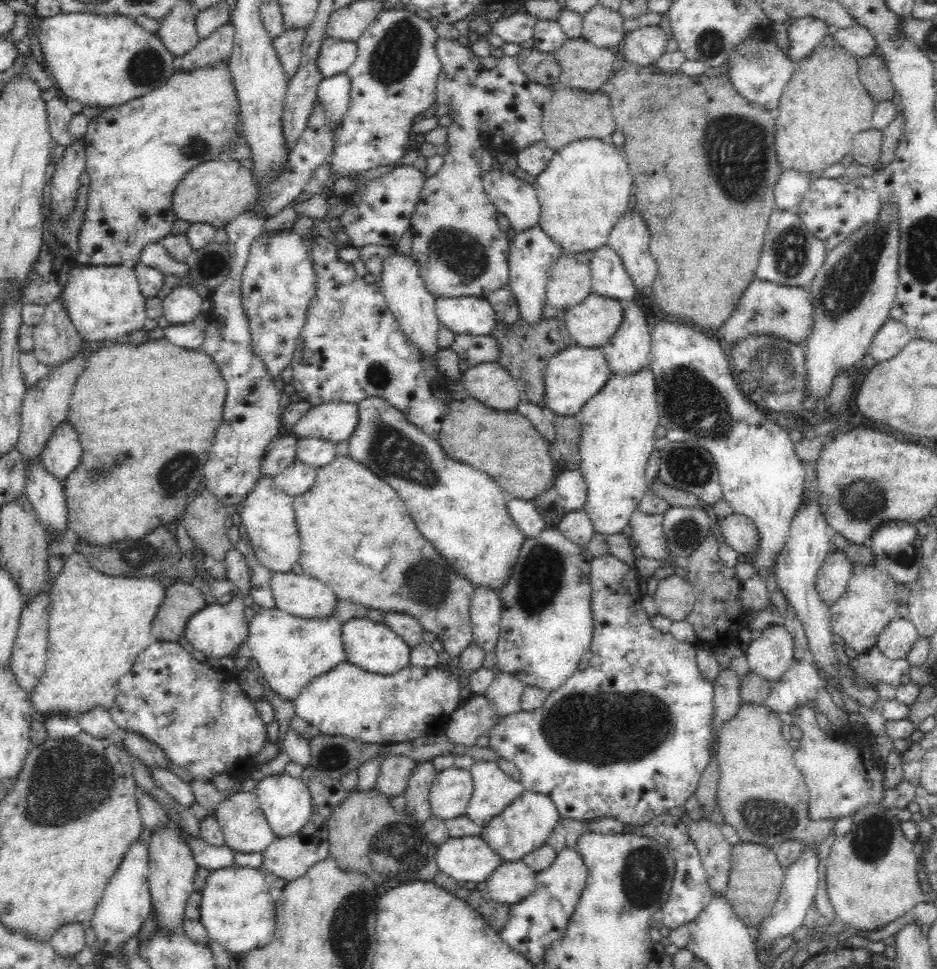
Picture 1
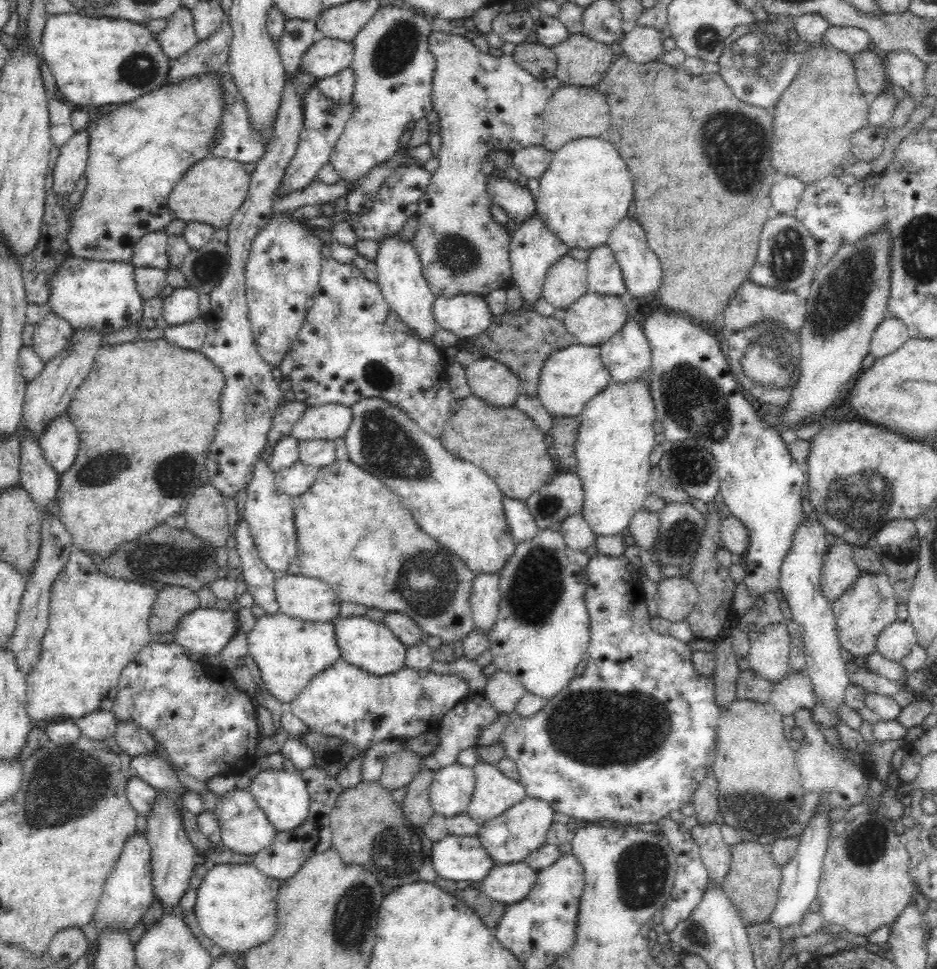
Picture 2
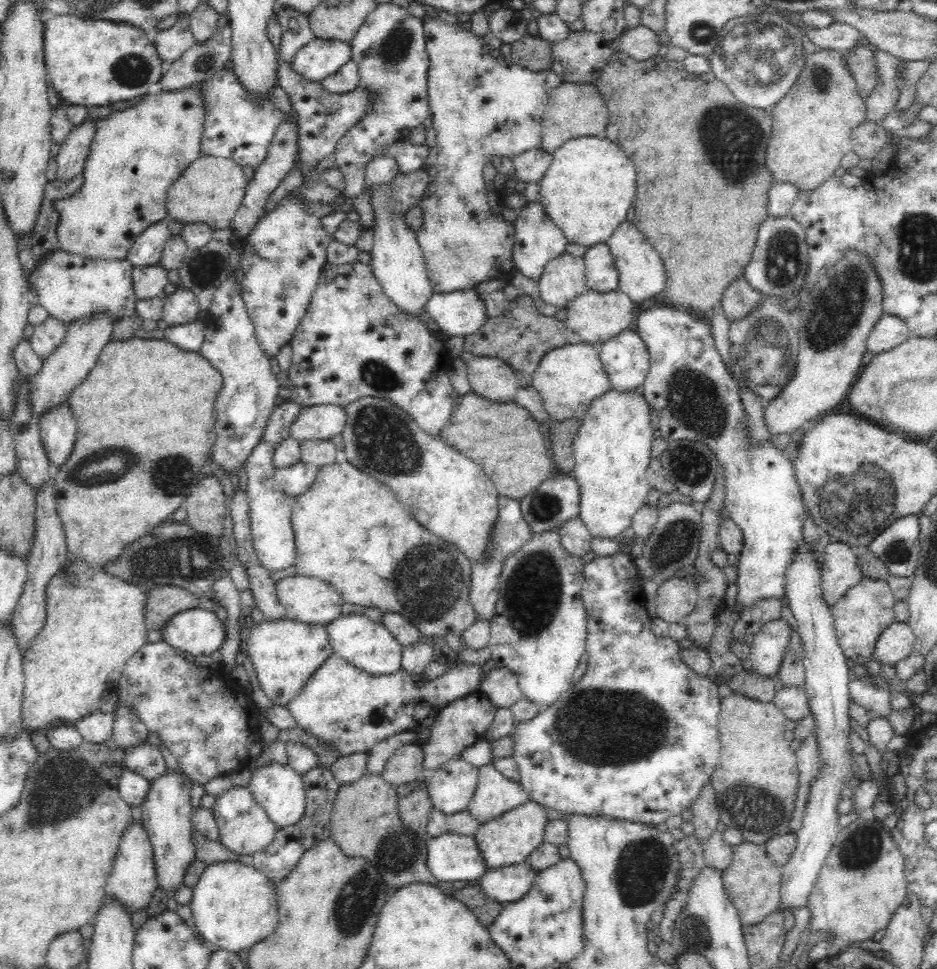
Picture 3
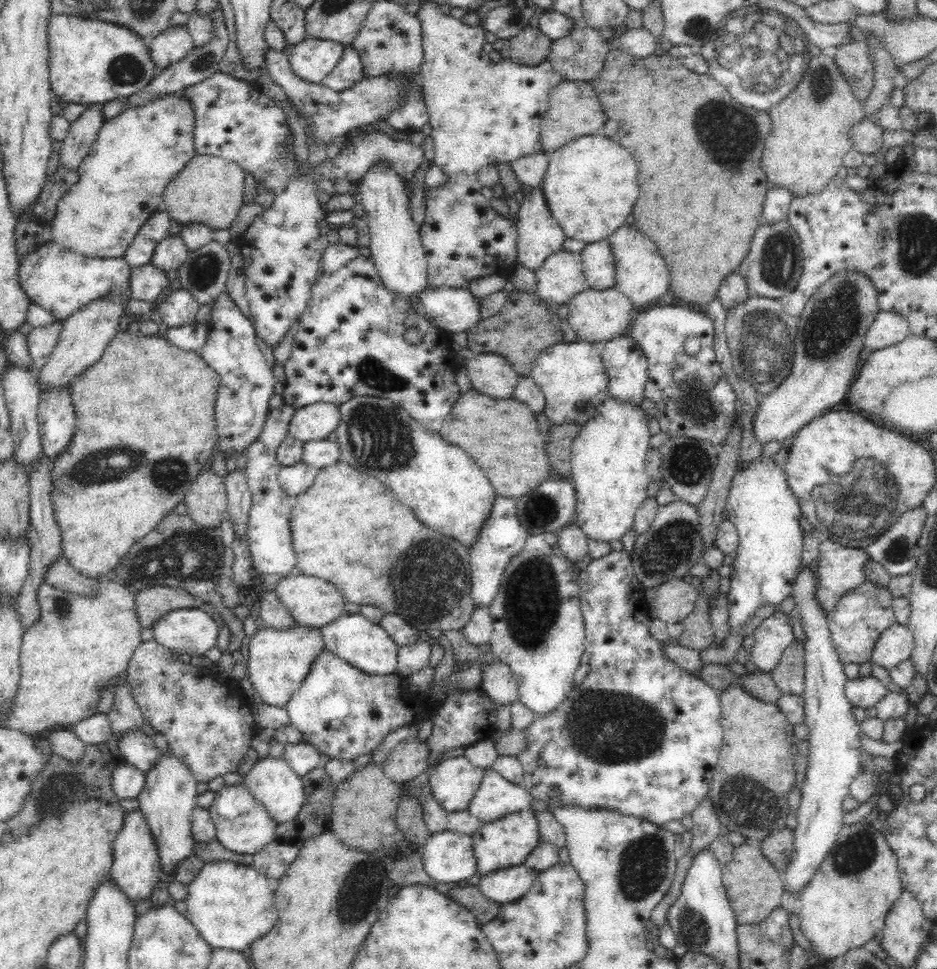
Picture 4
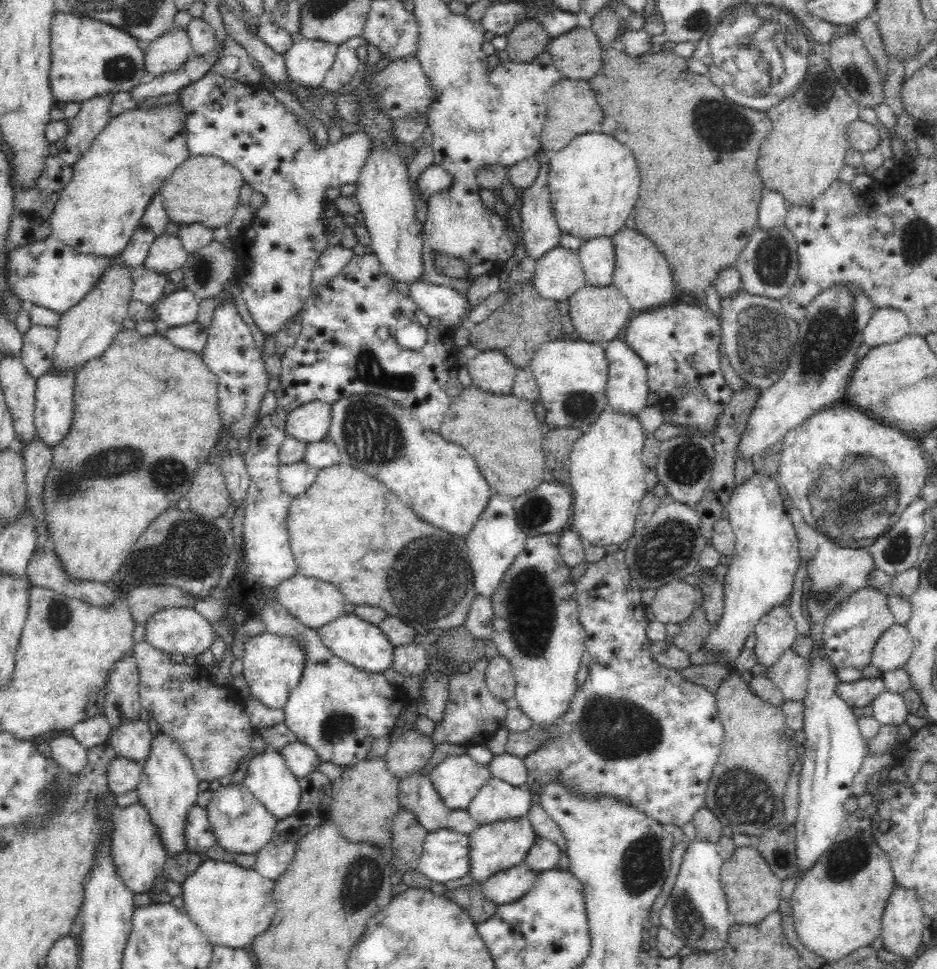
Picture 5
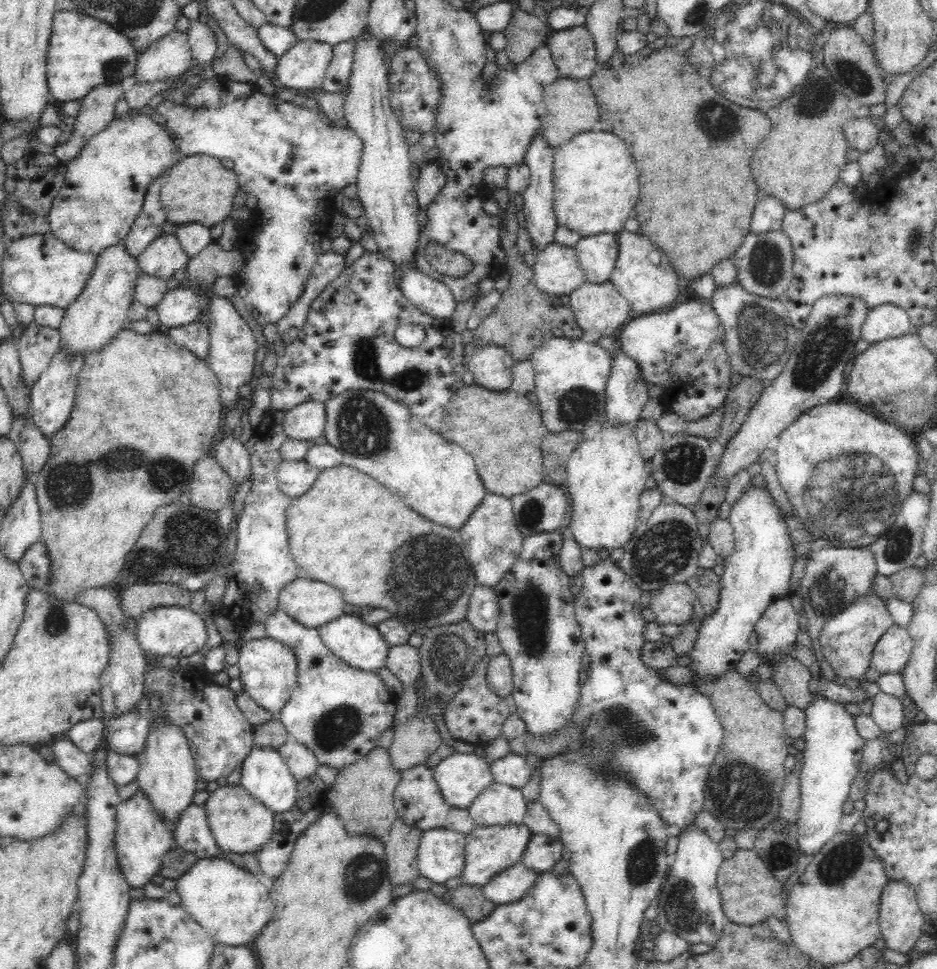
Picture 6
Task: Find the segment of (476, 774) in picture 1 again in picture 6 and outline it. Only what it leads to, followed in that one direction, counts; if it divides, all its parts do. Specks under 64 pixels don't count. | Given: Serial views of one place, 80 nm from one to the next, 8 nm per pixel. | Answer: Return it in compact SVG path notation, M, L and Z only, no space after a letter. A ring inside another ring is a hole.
M494 781L469 807L476 827L524 823L527 802L520 789Z

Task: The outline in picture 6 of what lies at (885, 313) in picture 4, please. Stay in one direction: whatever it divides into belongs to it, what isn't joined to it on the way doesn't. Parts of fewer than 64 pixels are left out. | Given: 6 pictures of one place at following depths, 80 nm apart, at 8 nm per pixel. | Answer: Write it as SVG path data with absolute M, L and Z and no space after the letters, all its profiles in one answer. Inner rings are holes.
M890 302L869 309L861 337L869 343L876 343L884 338L896 338L913 331L914 327L906 310Z

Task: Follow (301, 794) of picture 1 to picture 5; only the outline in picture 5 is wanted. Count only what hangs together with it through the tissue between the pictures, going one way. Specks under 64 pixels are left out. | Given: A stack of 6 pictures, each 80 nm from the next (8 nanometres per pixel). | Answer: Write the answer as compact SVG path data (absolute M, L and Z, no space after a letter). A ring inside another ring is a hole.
M266 748L261 753L254 753L242 783L277 820L290 816L299 806L301 790L298 779L291 773L283 756L276 749Z

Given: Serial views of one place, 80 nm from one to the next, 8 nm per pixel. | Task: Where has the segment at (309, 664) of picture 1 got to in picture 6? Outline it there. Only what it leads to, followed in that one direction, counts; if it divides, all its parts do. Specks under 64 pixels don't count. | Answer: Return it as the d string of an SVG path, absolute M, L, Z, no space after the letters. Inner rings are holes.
M270 637L256 638L246 640L239 656L237 666L244 693L264 710L280 713L288 703L297 682L297 661L292 649Z

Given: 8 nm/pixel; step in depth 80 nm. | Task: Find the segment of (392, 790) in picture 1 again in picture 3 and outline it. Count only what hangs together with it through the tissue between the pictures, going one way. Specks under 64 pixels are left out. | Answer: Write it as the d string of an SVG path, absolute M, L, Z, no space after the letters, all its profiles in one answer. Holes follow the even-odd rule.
M416 742L404 743L386 761L381 772L382 778L394 787L417 780L425 768L424 757L422 745Z

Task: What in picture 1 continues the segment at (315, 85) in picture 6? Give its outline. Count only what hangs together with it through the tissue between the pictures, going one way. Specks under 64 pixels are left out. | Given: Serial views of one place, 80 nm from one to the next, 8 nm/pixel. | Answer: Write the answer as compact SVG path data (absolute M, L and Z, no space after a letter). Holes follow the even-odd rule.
M326 36L318 50L318 71L322 78L330 78L335 74L347 72L348 67L355 61L357 48L355 42L335 39Z

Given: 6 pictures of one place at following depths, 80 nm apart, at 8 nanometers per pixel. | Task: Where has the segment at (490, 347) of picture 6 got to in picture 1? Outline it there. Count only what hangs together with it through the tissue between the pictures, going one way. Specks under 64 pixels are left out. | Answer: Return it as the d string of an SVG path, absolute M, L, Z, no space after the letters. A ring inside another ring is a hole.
M498 361L478 362L461 373L472 398L496 410L516 410L520 402L517 380Z

